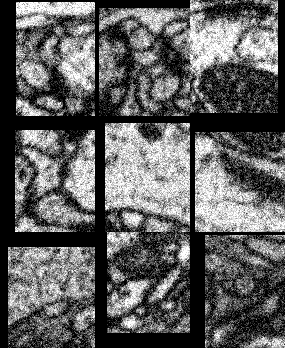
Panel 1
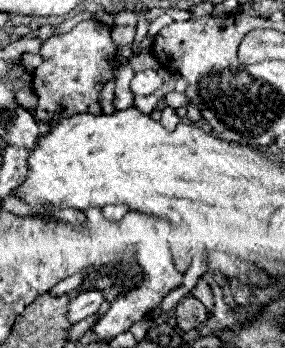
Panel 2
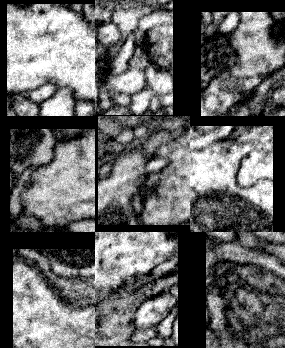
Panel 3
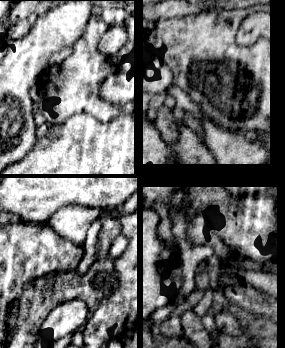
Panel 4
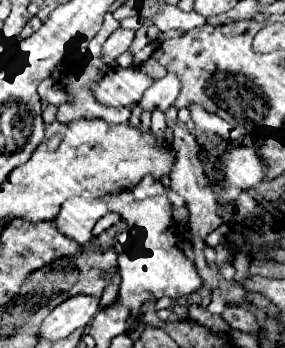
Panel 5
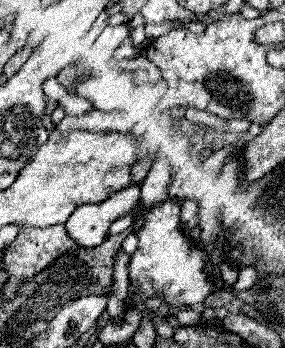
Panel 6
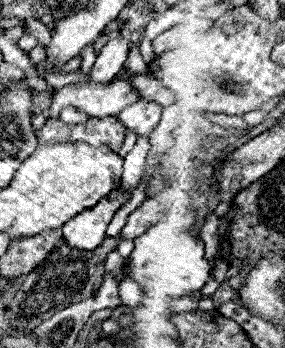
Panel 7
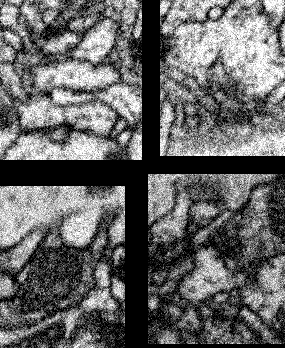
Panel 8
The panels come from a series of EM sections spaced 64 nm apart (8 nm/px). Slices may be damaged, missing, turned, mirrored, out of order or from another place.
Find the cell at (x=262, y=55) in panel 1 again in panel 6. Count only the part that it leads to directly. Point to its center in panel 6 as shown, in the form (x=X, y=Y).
(x=271, y=34)

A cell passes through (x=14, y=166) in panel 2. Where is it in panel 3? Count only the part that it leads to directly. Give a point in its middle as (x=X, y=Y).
(x=14, y=208)

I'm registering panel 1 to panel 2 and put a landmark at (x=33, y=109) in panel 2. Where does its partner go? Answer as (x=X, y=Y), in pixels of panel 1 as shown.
(x=57, y=109)

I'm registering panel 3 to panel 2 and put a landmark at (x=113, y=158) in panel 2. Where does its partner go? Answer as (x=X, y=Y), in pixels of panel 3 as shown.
(x=34, y=44)

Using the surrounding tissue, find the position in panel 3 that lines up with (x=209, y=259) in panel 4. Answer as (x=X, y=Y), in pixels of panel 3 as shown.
(x=232, y=245)

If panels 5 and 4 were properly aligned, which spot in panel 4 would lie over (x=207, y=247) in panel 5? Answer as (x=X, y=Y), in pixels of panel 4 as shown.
(x=199, y=260)

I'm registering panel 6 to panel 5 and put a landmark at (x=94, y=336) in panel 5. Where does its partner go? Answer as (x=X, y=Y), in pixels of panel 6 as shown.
(x=100, y=341)

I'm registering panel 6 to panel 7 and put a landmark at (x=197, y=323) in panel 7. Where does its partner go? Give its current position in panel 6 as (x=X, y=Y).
(x=203, y=337)

